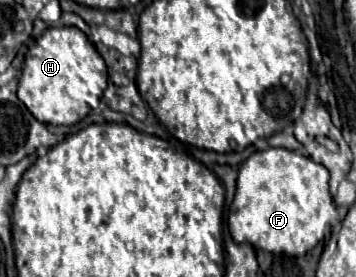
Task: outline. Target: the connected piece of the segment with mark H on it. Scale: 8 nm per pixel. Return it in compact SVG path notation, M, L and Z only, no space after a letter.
M47 28L29 48L19 78L17 96L39 122L71 126L83 120L89 110L99 106L108 78L107 66L101 54L79 28Z

